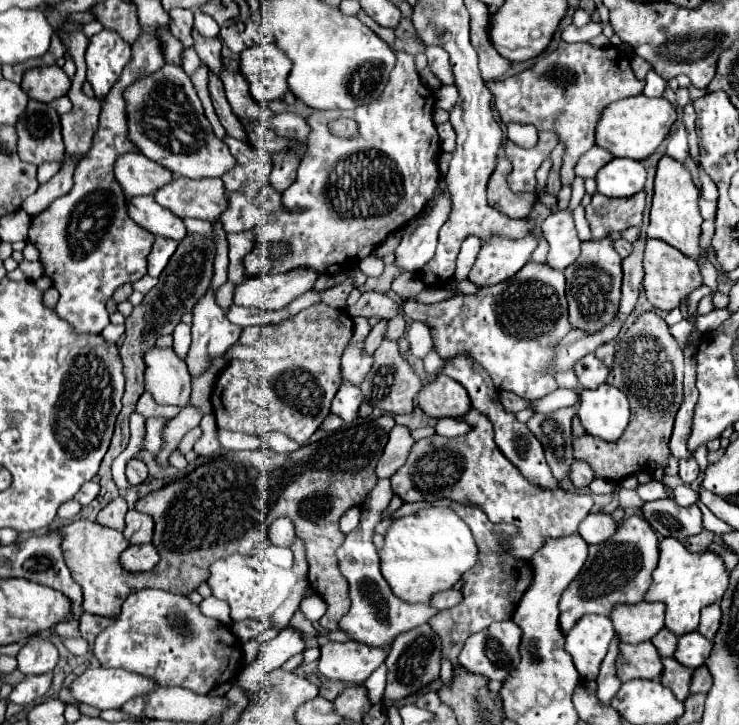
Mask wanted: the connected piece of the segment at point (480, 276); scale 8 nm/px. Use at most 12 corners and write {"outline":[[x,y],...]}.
{"outline":[[538,241],[482,243],[468,281],[488,287],[514,277]]}

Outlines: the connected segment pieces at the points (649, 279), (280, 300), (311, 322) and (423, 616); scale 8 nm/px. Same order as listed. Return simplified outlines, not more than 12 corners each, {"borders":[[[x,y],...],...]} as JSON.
{"borders":[[[660,239],[646,241],[644,291],[672,311],[702,287],[694,259]],[[318,273],[246,277],[234,305],[278,311],[312,289]],[[310,305],[242,327],[258,357],[212,391],[222,429],[300,445],[330,413],[354,333]],[[380,479],[360,525],[336,551],[352,607],[350,639],[388,647],[438,613],[398,599],[380,573],[372,531],[394,493]]]}

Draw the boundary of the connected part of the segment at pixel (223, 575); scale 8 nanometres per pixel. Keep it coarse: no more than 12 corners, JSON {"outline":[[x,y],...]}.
{"outline":[[254,555],[210,565],[214,597],[230,617],[260,619],[280,607],[296,579]]}

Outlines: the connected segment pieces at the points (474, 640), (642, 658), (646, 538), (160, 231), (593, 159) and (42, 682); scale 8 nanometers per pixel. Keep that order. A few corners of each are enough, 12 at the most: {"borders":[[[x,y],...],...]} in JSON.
{"borders":[[[498,621],[470,635],[458,661],[504,681],[520,661],[522,629]],[[650,641],[622,643],[620,681],[658,679],[662,657]],[[642,513],[590,545],[560,599],[562,633],[640,603],[658,563]],[[134,197],[128,213],[156,237],[182,241],[182,219],[154,197]],[[598,145],[584,153],[576,165],[582,179],[596,177],[614,155]],[[52,673],[26,675],[10,693],[16,705],[30,705],[46,695]]]}

